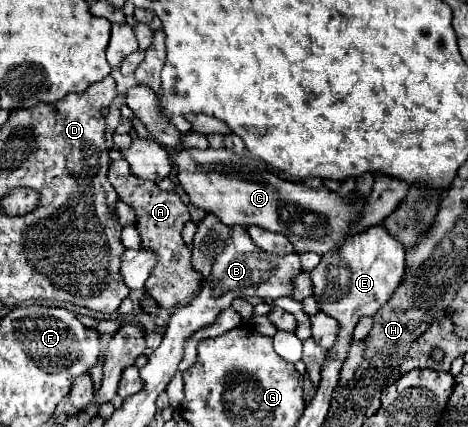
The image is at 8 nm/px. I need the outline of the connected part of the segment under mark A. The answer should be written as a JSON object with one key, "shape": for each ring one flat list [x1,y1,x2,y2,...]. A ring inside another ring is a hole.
{"shape":[[115,159,109,169,109,181,119,193,121,201,131,205,137,211,137,225,145,243,145,249,151,249,157,253,157,267,153,269,151,277,145,283,147,293,161,305,161,307,175,307,185,303,189,297,193,297,201,285,203,275,191,267,191,251,181,239,181,229,189,221,189,211,183,205,181,197,171,191,163,191,157,187,155,181,139,179,131,173,131,167,125,159]]}

